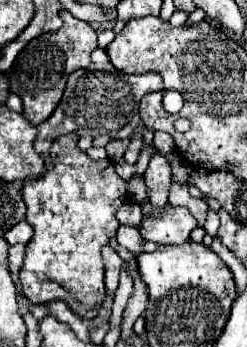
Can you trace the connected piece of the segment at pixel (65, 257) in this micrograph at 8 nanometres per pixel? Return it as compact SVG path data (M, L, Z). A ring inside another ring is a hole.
M77 133L61 135L51 147L53 169L41 179L27 181L21 191L27 205L25 219L35 229L35 235L27 243L19 279L31 303L61 299L73 313L91 319L91 313L105 297L101 249L117 235L119 221L115 213L129 201L129 191L111 159L91 159L77 147L77 141Z

